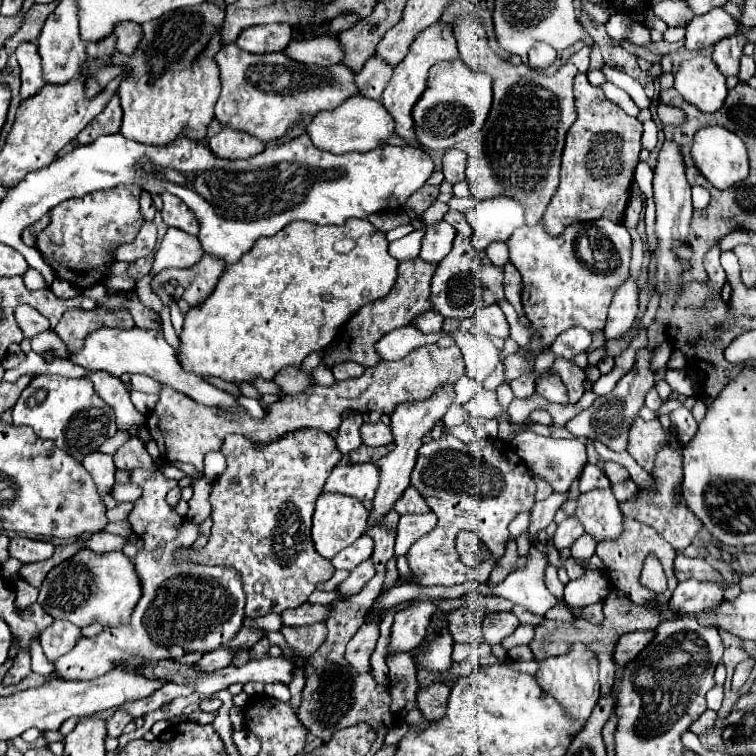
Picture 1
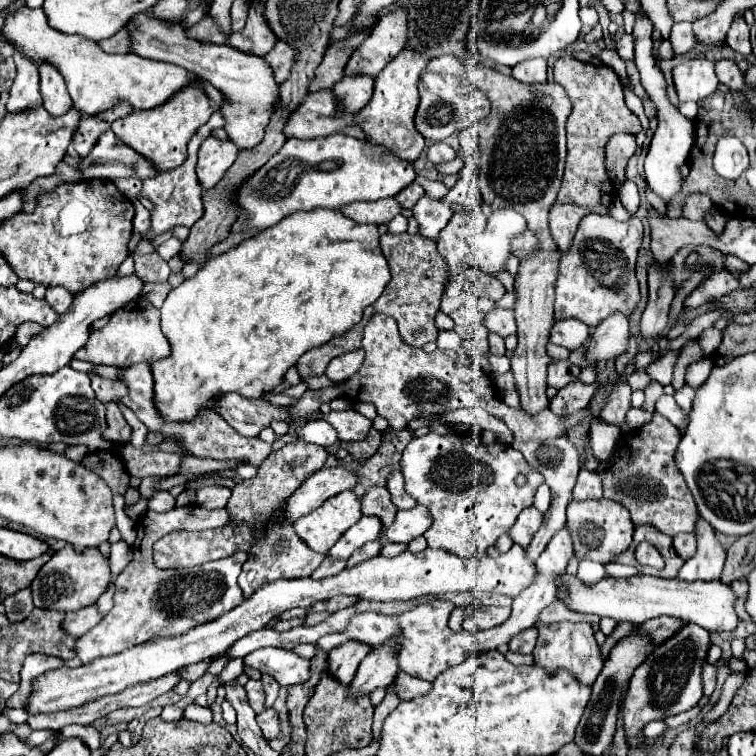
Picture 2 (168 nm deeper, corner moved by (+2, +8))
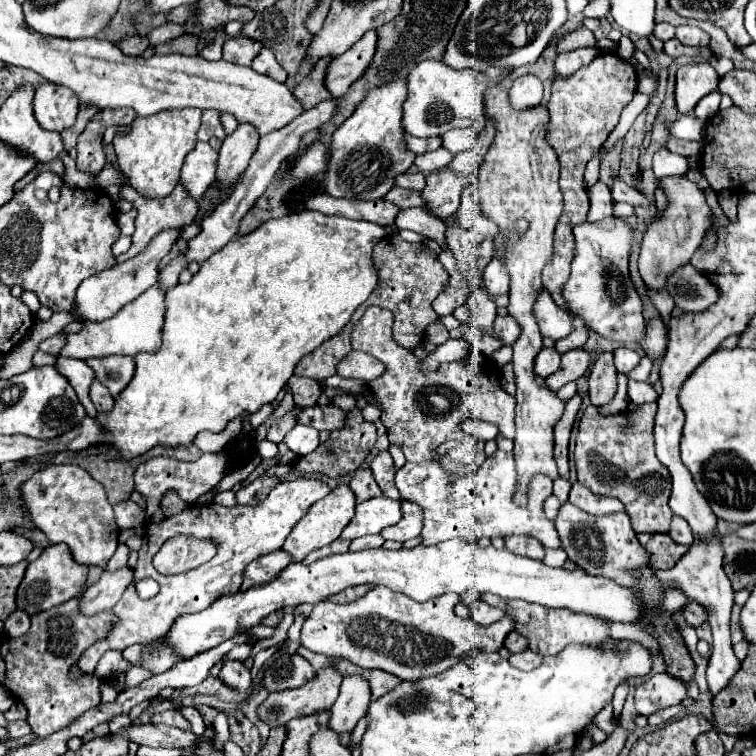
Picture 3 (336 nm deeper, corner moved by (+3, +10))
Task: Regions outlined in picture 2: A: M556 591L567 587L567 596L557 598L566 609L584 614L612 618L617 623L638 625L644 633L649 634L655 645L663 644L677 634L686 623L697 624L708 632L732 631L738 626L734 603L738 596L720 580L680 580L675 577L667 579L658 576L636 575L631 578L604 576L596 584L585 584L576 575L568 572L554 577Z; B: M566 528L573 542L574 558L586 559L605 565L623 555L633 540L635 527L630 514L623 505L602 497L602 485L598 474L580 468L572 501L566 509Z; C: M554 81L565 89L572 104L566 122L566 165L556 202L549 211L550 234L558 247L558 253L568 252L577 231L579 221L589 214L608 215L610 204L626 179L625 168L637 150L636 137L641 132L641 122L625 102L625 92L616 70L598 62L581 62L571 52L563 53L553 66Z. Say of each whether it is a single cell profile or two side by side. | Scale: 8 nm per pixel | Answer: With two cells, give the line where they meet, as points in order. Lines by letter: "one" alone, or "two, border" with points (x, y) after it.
A: two, border (686, 622), (678, 617), (659, 615), (638, 625)
B: two, border (601, 497), (586, 499), (572, 500)
C: two, border (635, 134), (632, 132), (616, 132), (606, 142), (603, 149), (605, 173), (616, 190)

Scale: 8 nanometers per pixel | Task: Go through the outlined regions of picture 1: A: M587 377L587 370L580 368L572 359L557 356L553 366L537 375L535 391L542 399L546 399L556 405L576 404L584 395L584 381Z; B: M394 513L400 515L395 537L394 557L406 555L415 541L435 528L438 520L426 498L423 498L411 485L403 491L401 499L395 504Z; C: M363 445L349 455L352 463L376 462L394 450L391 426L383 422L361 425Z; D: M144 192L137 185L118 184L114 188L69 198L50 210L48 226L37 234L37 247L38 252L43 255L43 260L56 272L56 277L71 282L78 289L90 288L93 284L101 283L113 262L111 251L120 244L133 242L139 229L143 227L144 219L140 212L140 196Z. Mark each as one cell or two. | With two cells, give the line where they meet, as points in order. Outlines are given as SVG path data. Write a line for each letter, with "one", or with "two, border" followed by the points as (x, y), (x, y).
A: two, border (538, 379), (544, 376), (556, 376), (566, 388), (570, 403)
B: two, border (430, 511), (407, 513), (400, 516)
C: two, border (363, 445), (379, 446), (390, 444), (392, 446)
D: one

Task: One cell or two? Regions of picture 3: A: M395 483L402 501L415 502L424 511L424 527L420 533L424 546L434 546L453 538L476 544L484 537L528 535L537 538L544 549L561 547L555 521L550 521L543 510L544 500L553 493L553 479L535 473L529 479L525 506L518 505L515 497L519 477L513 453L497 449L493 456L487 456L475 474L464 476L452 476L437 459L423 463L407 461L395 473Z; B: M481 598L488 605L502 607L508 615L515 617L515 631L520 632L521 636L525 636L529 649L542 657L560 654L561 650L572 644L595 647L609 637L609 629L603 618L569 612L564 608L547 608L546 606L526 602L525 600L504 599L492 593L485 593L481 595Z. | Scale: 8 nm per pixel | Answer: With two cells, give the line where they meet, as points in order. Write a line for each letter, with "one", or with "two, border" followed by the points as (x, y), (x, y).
A: one
B: one

